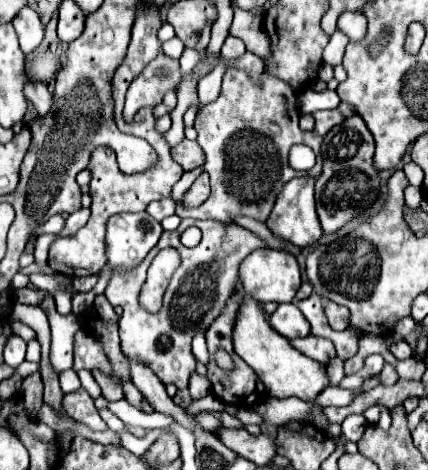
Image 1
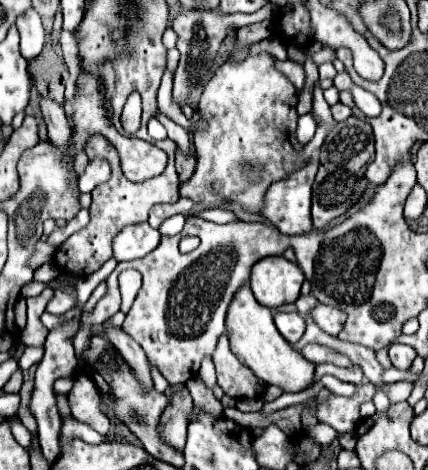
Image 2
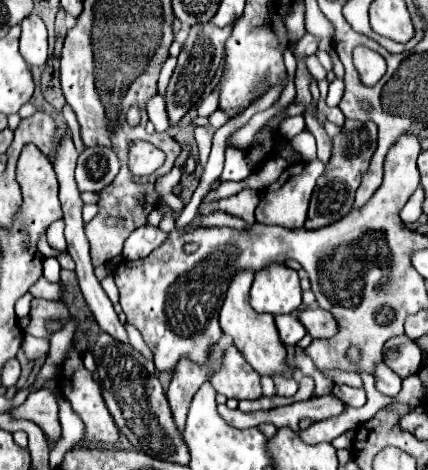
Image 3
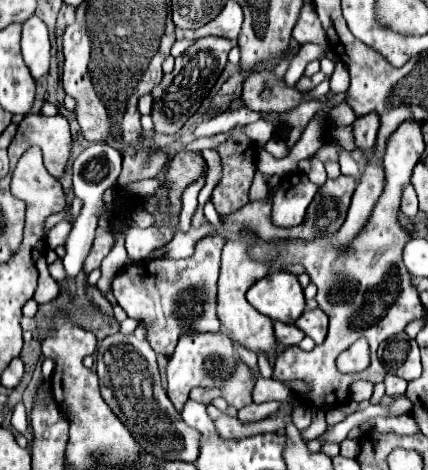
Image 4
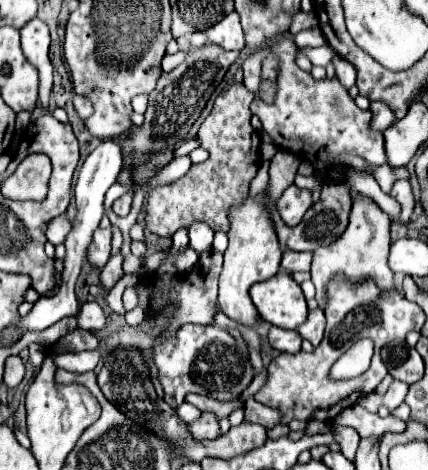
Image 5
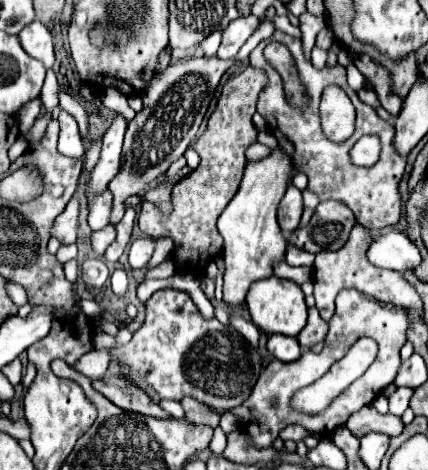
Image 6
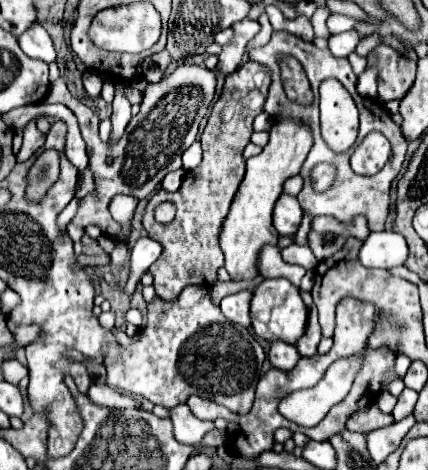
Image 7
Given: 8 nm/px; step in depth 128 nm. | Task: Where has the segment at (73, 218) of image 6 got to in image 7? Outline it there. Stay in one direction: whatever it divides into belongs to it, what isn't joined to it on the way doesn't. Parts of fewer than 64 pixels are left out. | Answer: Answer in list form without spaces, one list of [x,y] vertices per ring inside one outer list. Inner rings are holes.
[[[184,64],[176,68],[170,76],[162,78],[160,82],[148,84],[140,112],[132,116],[132,120],[128,122],[124,136],[120,136],[116,144],[110,144],[100,140],[98,134],[100,118],[96,116],[96,112],[86,104],[82,104],[80,100],[76,100],[74,96],[70,96],[66,82],[58,78],[50,86],[46,102],[66,104],[78,118],[80,132],[90,156],[90,170],[94,174],[96,184],[94,192],[80,200],[78,214],[72,222],[82,228],[94,224],[102,230],[104,236],[112,236],[112,240],[118,240],[122,234],[122,226],[108,212],[110,198],[114,194],[130,194],[136,200],[148,198],[152,192],[156,192],[156,188],[160,186],[160,182],[168,172],[182,168],[182,152],[196,140],[198,124],[208,112],[208,106],[214,98],[214,90],[216,90],[216,74],[206,70],[204,66]]]

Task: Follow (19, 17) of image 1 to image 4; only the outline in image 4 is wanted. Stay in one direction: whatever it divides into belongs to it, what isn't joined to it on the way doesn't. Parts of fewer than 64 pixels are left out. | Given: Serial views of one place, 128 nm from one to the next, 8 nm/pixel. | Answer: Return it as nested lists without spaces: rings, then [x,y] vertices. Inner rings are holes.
[[[32,16],[22,24],[22,56],[34,80],[48,76],[50,38],[46,24],[38,16]]]

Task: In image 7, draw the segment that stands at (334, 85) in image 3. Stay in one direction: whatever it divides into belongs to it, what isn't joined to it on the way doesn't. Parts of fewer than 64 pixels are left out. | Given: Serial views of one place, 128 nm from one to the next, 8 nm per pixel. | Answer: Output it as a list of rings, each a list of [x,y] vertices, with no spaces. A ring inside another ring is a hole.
[[[370,66],[366,68],[364,74],[358,76],[358,94],[366,96],[366,98],[376,98],[376,88],[378,88],[378,68]]]

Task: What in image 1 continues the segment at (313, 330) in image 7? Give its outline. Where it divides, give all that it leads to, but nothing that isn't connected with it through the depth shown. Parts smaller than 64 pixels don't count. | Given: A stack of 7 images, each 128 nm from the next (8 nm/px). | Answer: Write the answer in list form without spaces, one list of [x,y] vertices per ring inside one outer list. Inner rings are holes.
[[[326,300],[324,302],[324,314],[326,314],[328,324],[330,324],[332,330],[346,330],[348,328],[348,318],[350,318],[348,308],[338,306],[338,304]]]

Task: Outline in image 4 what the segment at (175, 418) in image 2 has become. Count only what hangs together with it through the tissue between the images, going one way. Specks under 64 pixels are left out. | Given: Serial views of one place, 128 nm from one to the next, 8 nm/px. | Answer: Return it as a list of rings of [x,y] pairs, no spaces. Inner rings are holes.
[[[220,330],[216,334],[212,334],[212,332],[192,332],[192,334],[180,336],[178,346],[176,346],[176,350],[170,356],[168,366],[166,366],[168,398],[172,400],[174,408],[180,412],[184,402],[188,400],[188,392],[196,386],[212,388],[216,384],[224,384],[224,380],[228,380],[228,376],[232,376],[232,372],[236,370],[238,362],[240,362],[240,358],[234,356],[232,340],[228,338],[228,334],[224,330]]]

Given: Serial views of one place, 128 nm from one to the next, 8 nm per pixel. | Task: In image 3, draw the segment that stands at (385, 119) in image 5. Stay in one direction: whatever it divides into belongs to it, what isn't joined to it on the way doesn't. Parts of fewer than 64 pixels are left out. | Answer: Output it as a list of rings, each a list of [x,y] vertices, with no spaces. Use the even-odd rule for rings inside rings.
[[[346,120],[346,124],[342,126],[342,132],[334,138],[332,160],[328,162],[324,174],[318,180],[318,186],[314,188],[312,206],[308,212],[308,220],[304,224],[306,230],[316,230],[316,228],[334,224],[336,220],[344,218],[344,214],[350,212],[354,204],[354,192],[360,186],[360,176],[362,172],[366,172],[374,150],[376,150],[376,124],[372,120],[368,122]]]

